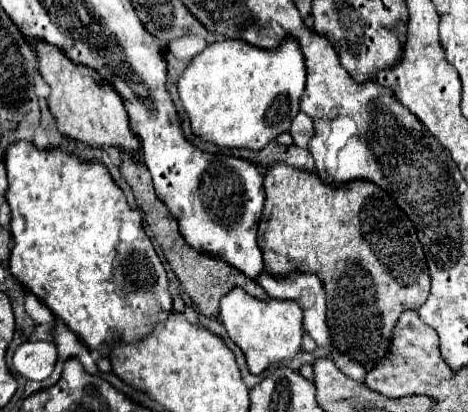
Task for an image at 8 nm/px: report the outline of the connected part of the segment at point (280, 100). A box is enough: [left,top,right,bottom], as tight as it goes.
[178,38,306,150]

